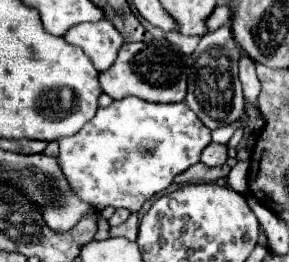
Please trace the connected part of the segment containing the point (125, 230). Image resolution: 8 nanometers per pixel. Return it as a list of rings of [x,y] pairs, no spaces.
[[[133,212],[131,213],[130,217],[124,224],[121,224],[117,227],[110,228],[110,236],[111,237],[124,237],[129,240],[136,240],[138,235],[139,229],[139,220],[138,220],[138,213]]]

